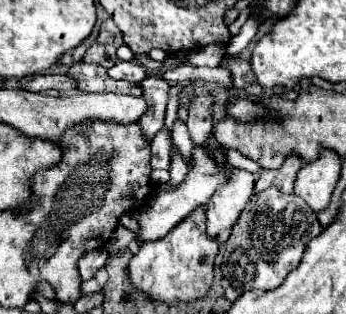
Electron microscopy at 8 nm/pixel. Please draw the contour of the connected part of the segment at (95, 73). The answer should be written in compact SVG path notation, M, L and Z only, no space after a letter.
M75 63L69 69L69 75L77 79L77 87L93 93L93 91L117 91L117 93L129 93L129 95L141 95L139 85L127 83L127 81L115 81L107 75L107 71L99 65L89 63Z

